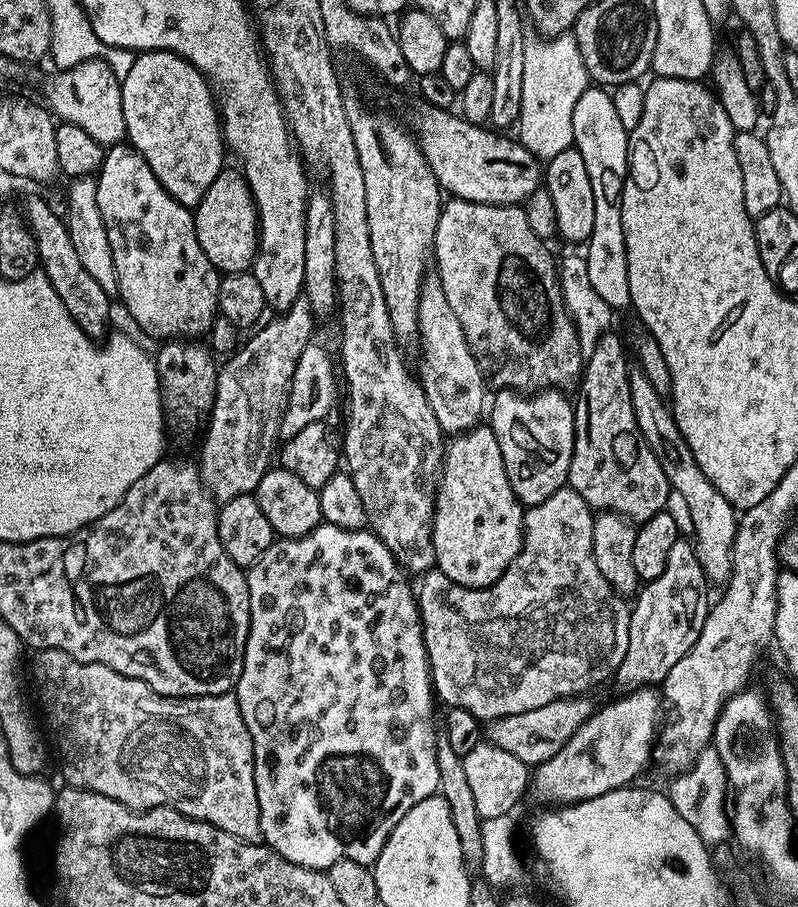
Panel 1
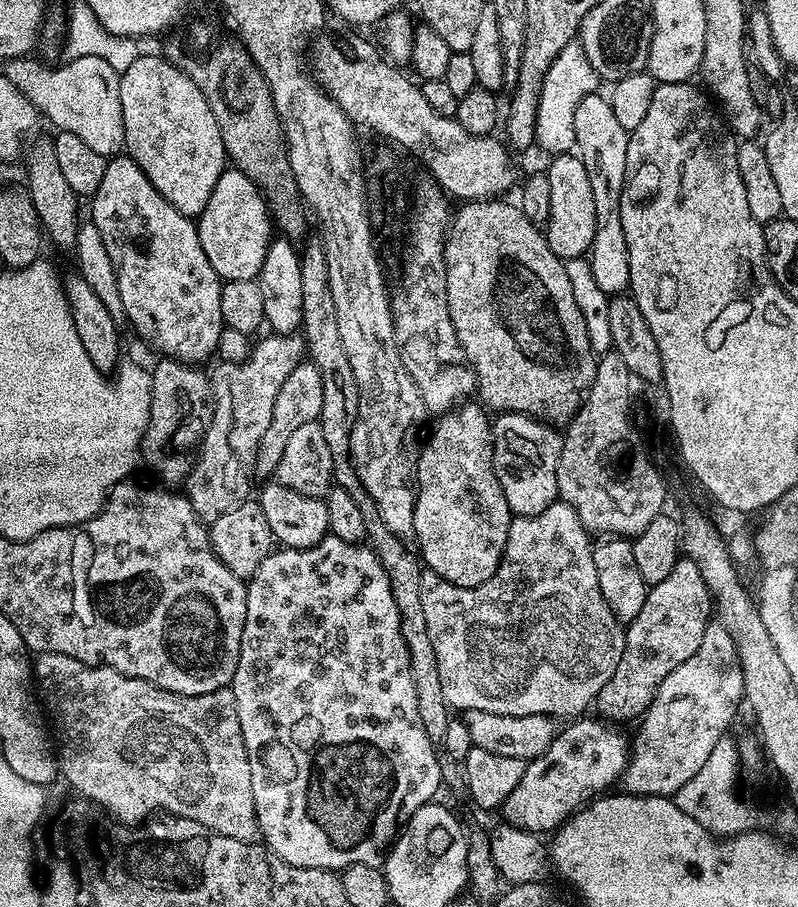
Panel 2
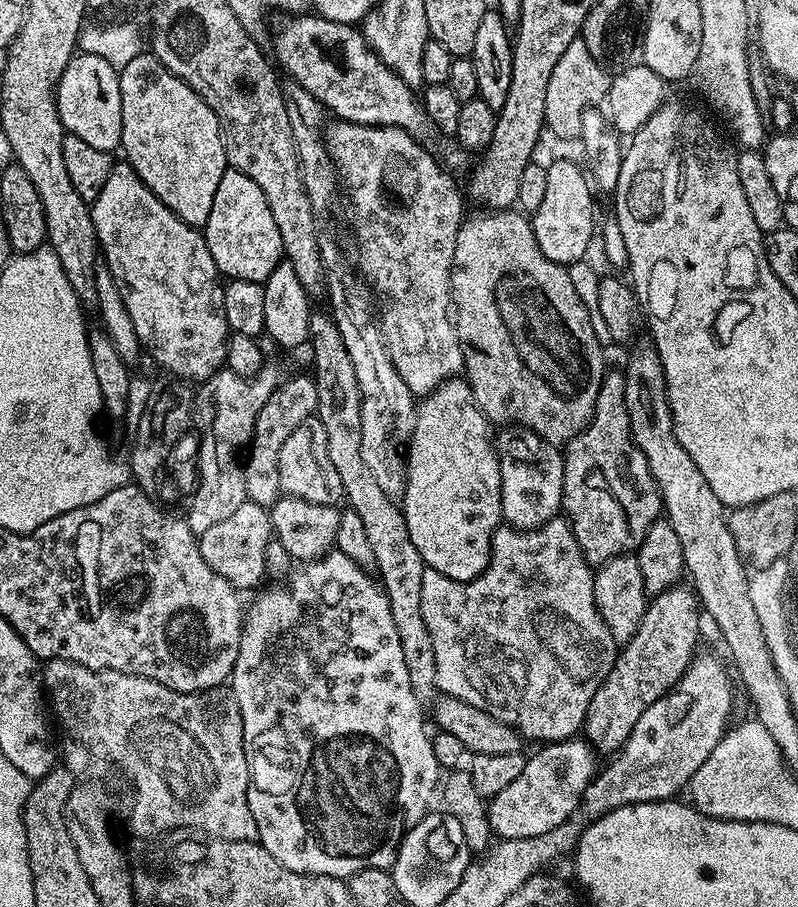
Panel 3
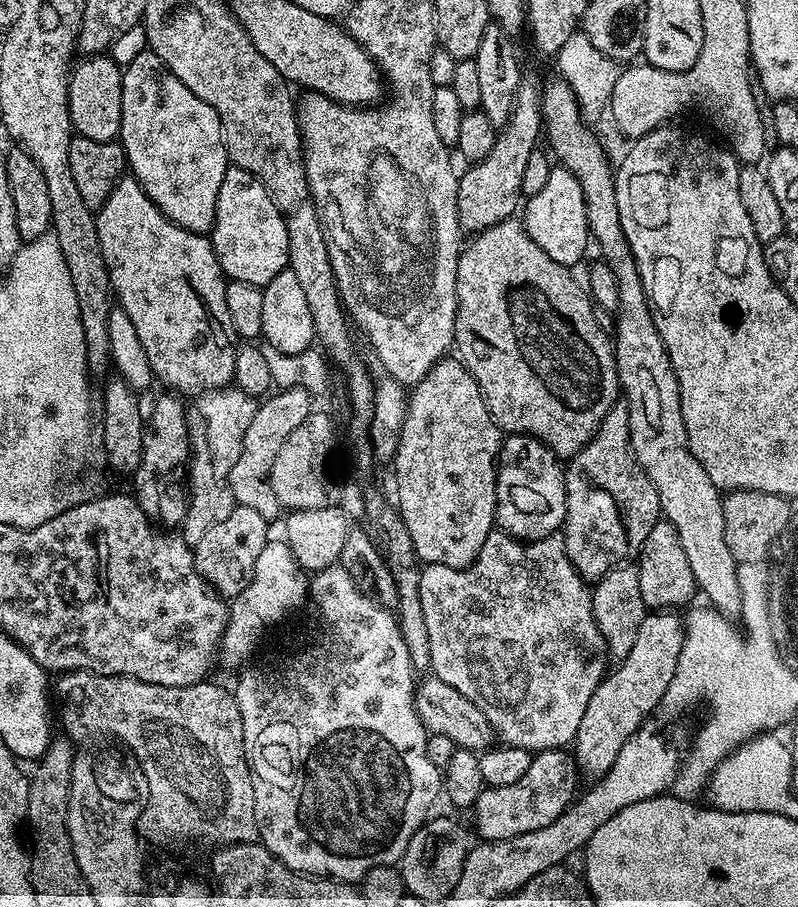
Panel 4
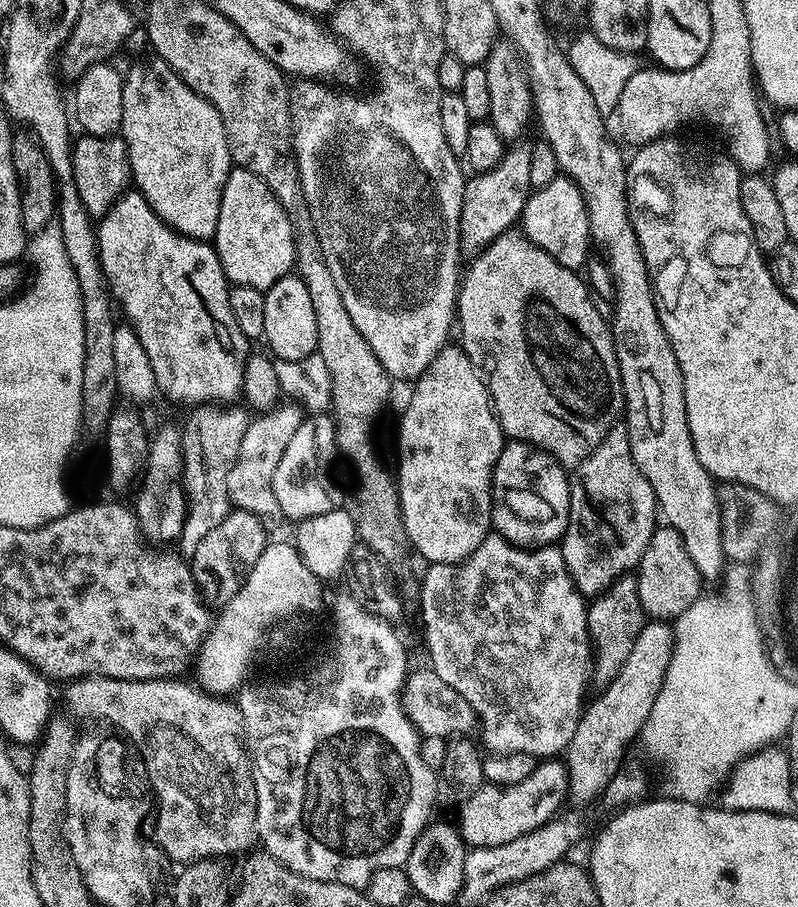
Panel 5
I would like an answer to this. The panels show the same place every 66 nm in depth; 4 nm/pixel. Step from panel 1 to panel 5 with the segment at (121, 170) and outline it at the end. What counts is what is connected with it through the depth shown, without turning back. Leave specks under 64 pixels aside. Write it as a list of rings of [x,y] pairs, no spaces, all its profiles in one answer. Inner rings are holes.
[[[125,191],[110,206],[110,210],[105,216],[99,217],[96,230],[96,241],[100,247],[100,261],[102,270],[108,279],[108,288],[112,291],[112,299],[118,305],[119,311],[125,312],[127,323],[132,325],[132,329],[138,334],[138,342],[142,342],[142,347],[146,349],[146,358],[150,358],[150,366],[154,366],[154,378],[156,387],[161,393],[165,392],[172,400],[177,400],[180,404],[187,406],[199,406],[201,404],[211,404],[213,402],[232,402],[240,396],[242,386],[242,370],[250,355],[250,341],[244,337],[242,330],[238,330],[238,322],[234,322],[234,314],[230,310],[230,294],[228,279],[222,270],[222,262],[218,258],[215,247],[211,243],[202,240],[191,240],[189,236],[181,236],[180,233],[169,228],[154,214],[154,210],[146,202],[146,198],[138,191]]]

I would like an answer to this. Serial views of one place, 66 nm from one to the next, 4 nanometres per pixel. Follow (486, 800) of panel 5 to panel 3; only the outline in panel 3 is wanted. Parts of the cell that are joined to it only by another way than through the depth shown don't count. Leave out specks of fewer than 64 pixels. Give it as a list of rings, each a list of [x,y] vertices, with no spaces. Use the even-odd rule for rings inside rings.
[[[573,738],[545,743],[524,761],[522,774],[487,801],[488,821],[500,840],[534,838],[562,826],[570,819],[586,794],[586,788],[598,775],[598,753],[587,739]]]

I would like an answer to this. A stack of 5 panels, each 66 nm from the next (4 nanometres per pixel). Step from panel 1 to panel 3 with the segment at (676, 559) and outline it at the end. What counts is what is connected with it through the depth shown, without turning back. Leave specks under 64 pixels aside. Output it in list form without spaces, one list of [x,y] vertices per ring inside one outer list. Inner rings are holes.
[[[681,582],[675,588],[668,588],[649,599],[648,609],[642,614],[642,622],[634,638],[630,638],[630,642],[619,649],[610,674],[606,674],[602,686],[598,686],[594,698],[590,698],[590,706],[586,710],[582,732],[597,753],[615,754],[619,752],[626,738],[630,738],[630,730],[634,730],[634,722],[642,718],[646,706],[658,702],[658,698],[665,696],[680,681],[680,677],[691,666],[698,652],[696,642],[700,638],[700,616],[702,620],[700,601],[687,583]]]

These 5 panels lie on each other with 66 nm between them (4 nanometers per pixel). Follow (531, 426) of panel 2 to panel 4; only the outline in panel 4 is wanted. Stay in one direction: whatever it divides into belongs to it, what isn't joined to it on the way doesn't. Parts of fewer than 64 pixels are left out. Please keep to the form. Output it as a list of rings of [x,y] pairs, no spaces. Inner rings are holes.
[[[509,435],[500,445],[496,469],[496,524],[521,542],[541,540],[561,531],[566,490],[561,461],[533,436]]]

